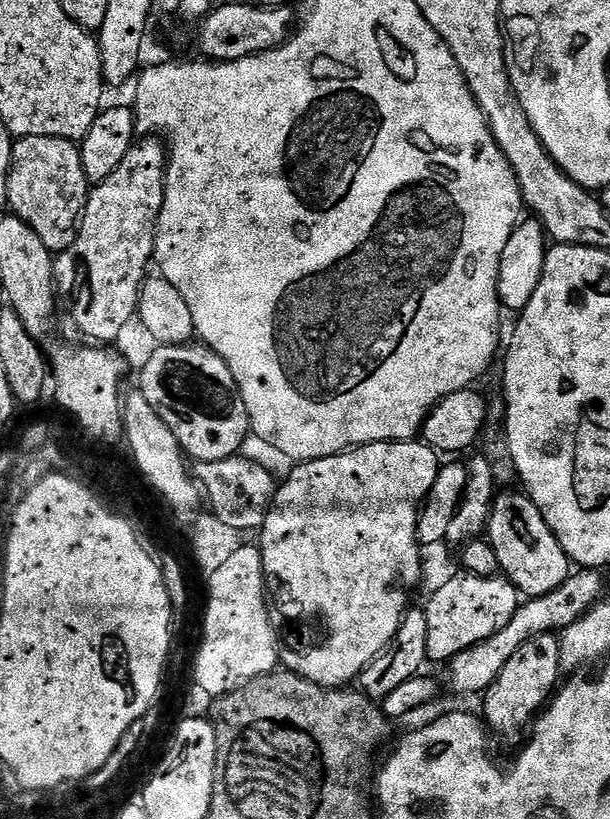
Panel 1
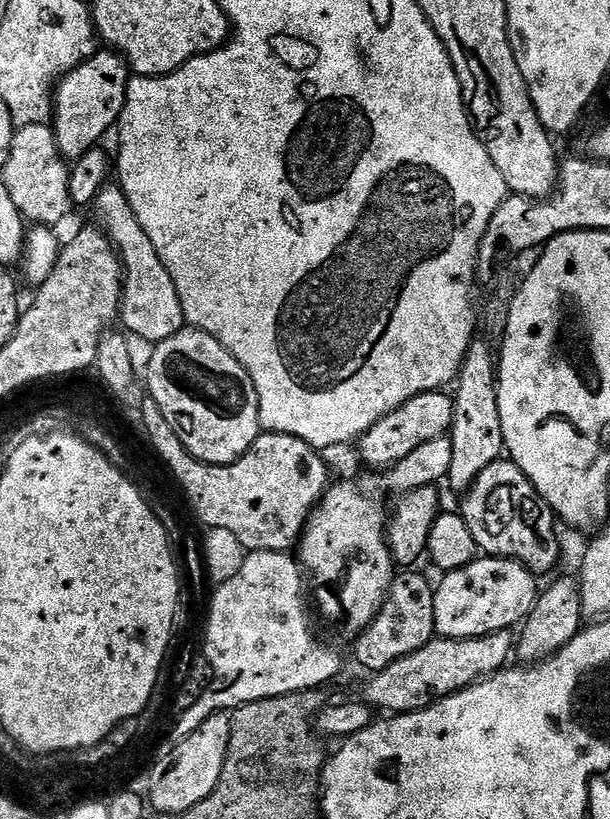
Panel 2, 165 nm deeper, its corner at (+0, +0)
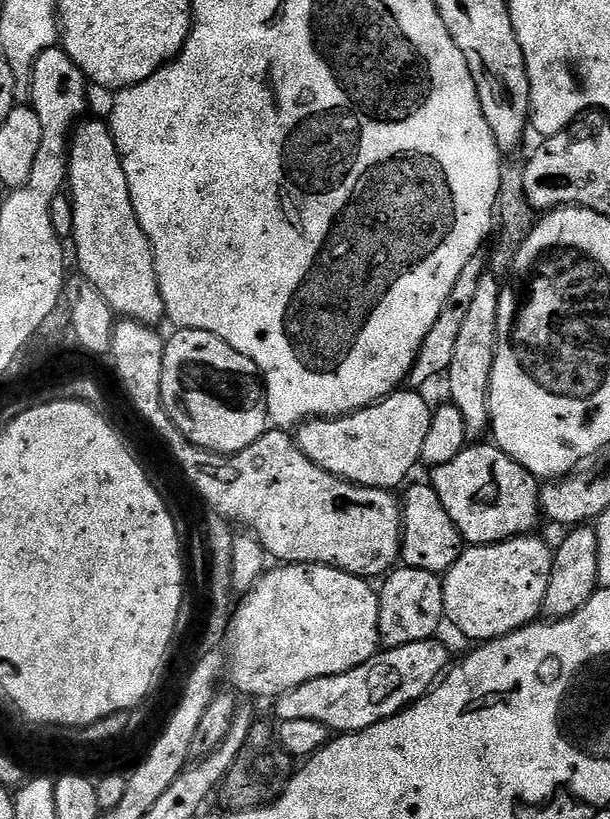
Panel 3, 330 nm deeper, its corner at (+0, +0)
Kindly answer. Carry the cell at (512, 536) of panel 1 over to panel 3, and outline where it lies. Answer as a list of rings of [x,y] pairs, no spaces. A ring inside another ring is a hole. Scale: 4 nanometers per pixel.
[[[484,443],[465,446],[454,462],[446,462],[430,472],[430,483],[438,498],[442,498],[450,522],[472,546],[501,544],[503,540],[527,536],[537,531],[536,523],[542,520],[537,477],[531,476],[495,443]]]

